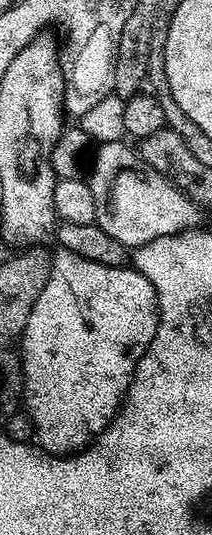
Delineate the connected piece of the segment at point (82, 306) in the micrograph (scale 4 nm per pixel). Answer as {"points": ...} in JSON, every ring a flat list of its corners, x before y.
{"points":[[69,248,52,252,50,274,34,310,19,337,20,365,24,371,23,407,36,427,35,443,54,456,75,454,88,447,106,431,116,417,120,401,128,391,136,363,154,342,160,312,156,309,156,291,142,273,132,266,102,266,82,258]]}

